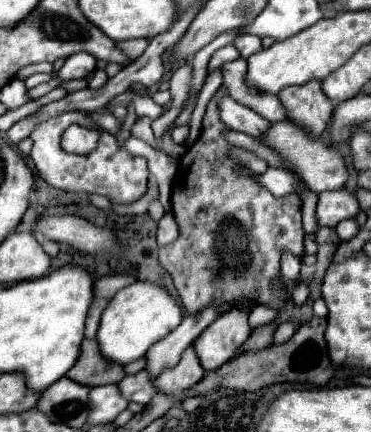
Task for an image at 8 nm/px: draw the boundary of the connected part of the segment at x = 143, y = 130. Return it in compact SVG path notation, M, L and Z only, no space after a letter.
M143 116L137 124L133 124L131 128L131 136L139 136L141 140L149 142L151 147L156 149L156 140L153 140L153 132L151 132L151 120L147 116Z

